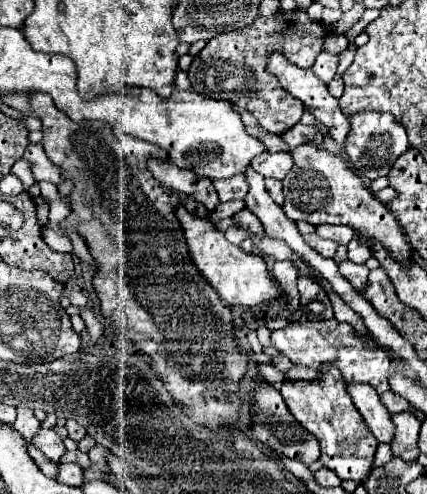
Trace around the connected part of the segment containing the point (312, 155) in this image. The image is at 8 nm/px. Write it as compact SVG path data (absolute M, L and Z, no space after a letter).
M297 146L291 150L291 156L295 164L291 174L283 178L283 210L291 220L305 220L309 224L347 224L363 236L377 238L399 262L407 262L411 258L411 250L399 232L395 216L377 198L373 198L363 178L359 178L359 174L355 174L341 156L335 156L325 146Z

